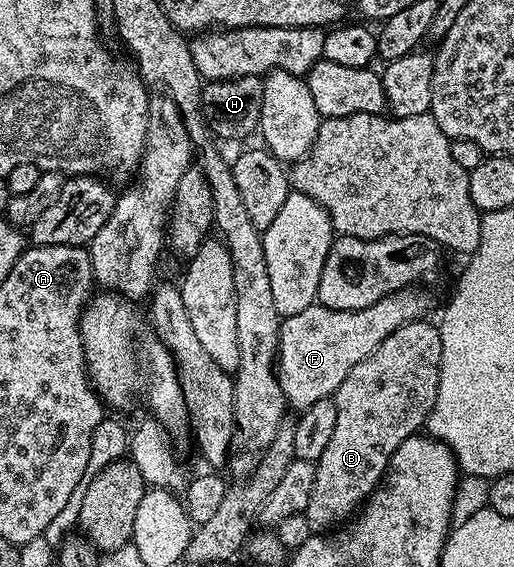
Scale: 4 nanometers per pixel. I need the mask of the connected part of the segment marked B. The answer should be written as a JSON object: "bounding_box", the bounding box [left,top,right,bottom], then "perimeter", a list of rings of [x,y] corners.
{"bounding_box":[304,320,442,532],"perimeter":[[[418,320],[403,324],[403,328],[395,328],[395,332],[391,332],[387,340],[383,340],[383,344],[379,344],[379,348],[367,356],[367,360],[355,364],[355,368],[347,372],[347,380],[339,384],[332,397],[335,404],[335,432],[327,448],[323,448],[323,456],[319,456],[315,463],[315,484],[311,488],[311,500],[307,500],[304,512],[314,531],[325,532],[352,519],[362,503],[380,486],[395,448],[399,448],[403,440],[412,438],[424,427],[431,408],[435,408],[442,356],[440,329],[434,323],[432,326],[429,320]]]}

